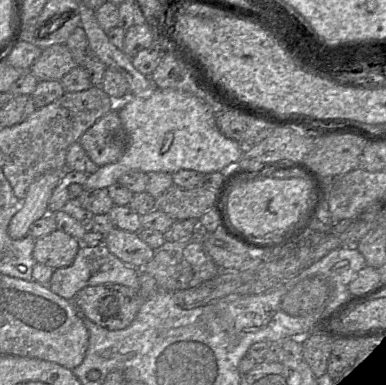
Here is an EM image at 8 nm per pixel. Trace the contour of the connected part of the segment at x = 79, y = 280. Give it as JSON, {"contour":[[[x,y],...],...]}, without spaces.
{"contour":[[[81,245],[72,264],[67,267],[54,269],[48,287],[58,296],[72,301],[77,293],[87,286],[121,284],[132,289],[138,289],[139,274],[140,271],[137,268],[122,262],[109,251],[106,245]]]}

